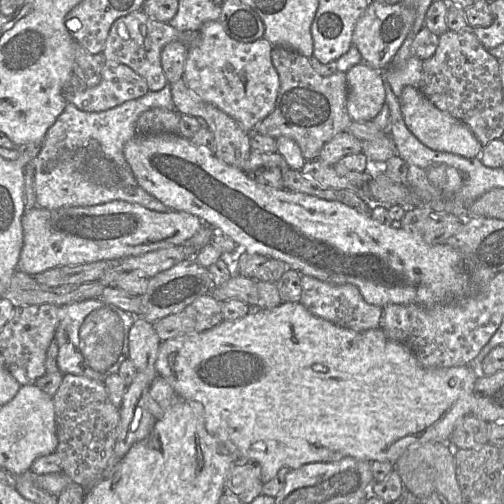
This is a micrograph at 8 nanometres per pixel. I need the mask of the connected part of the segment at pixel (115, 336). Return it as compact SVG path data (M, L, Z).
M91 298L59 306L59 324L55 333L58 345L57 365L63 374L85 376L100 382L113 373L118 373L121 363L129 358L129 331L135 316L101 298Z

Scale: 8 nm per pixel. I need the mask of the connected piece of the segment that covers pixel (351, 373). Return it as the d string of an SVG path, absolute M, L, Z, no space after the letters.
M283 302L270 309L252 309L242 318L223 320L209 330L162 341L155 368L178 397L199 402L203 406L207 431L226 446L237 462L255 461L259 464L263 483L275 477L282 467L297 469L305 464L336 462L345 457L395 463L413 444L429 441L447 443L459 420L470 414L474 384L479 377L478 369L474 369L471 364L449 368L424 368L406 345L389 339L381 327L360 332L340 327L313 315L300 302Z

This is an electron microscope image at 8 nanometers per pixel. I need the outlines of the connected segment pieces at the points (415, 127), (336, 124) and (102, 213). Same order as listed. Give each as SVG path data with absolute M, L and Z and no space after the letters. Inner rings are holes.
M404 87L399 103L407 128L425 146L434 150L460 155L465 158L478 157L483 149L470 128L450 114L435 107L418 88Z
M281 46L273 47L271 60L279 75L280 88L273 111L256 126L255 132L274 139L290 138L298 144L306 161L317 159L323 146L339 133L344 132L352 122L347 111L346 73L336 71L328 77L323 77L311 67L308 57Z
M122 200L87 207L34 207L22 216L24 242L17 269L35 276L63 265L139 256L186 244L203 224L200 218L187 212L157 212Z

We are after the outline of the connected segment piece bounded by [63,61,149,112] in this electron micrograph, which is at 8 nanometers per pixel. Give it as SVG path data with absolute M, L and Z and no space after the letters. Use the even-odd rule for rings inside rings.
M105 62L101 70L101 81L94 87L88 87L74 73L64 87L67 102L86 112L101 112L123 104L126 101L143 97L149 92L146 81L129 67L116 62Z

